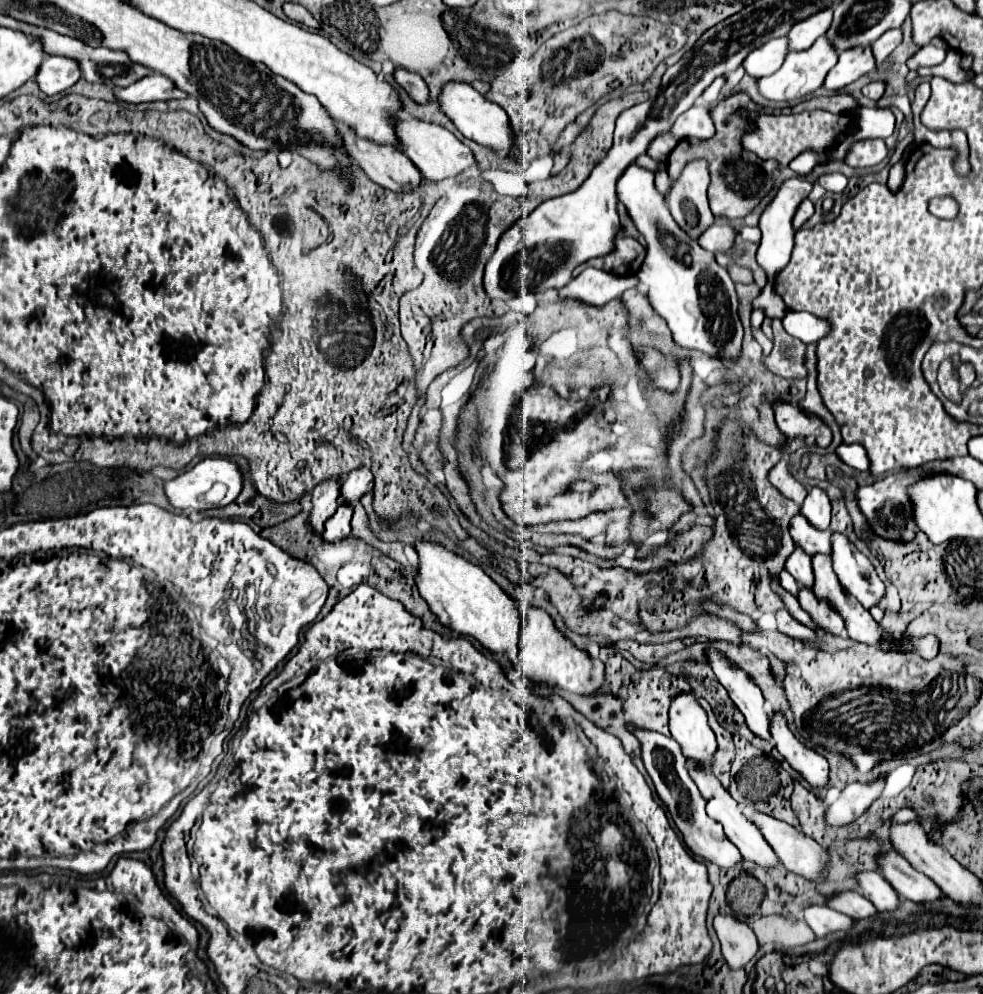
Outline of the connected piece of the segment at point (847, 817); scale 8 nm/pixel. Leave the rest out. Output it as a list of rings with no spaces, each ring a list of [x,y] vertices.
[[[878,776],[872,782],[850,782],[844,786],[840,796],[828,806],[826,822],[832,826],[844,826],[856,820],[860,814],[868,810],[868,806],[882,794],[886,784],[886,776]]]

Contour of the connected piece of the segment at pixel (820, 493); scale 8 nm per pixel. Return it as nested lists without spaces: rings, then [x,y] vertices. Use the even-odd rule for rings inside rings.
[[[810,488],[800,512],[818,530],[826,530],[830,526],[830,500],[822,488]]]

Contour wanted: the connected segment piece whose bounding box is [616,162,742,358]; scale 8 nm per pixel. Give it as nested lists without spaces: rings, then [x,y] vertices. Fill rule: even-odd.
[[[636,162],[622,172],[616,196],[624,204],[636,230],[646,240],[646,260],[638,278],[648,288],[650,306],[668,322],[676,344],[696,348],[708,356],[734,358],[742,344],[738,298],[726,268],[718,266],[712,252],[704,252],[672,218],[664,196],[654,186],[654,174]]]

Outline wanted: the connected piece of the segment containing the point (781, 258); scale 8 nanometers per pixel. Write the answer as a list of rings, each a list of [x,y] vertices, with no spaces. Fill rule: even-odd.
[[[790,178],[790,180],[786,180],[786,182],[778,188],[774,200],[766,206],[766,210],[764,210],[762,216],[760,216],[758,228],[762,230],[762,242],[760,242],[760,248],[758,248],[758,252],[756,252],[756,262],[758,262],[758,266],[766,272],[768,282],[774,280],[774,278],[778,276],[778,272],[780,272],[780,270],[788,264],[788,260],[790,260],[790,252],[792,252],[792,246],[794,246],[792,216],[794,216],[798,204],[800,204],[804,198],[808,198],[810,190],[812,190],[812,184],[810,184],[808,180],[804,180],[804,178]]]

